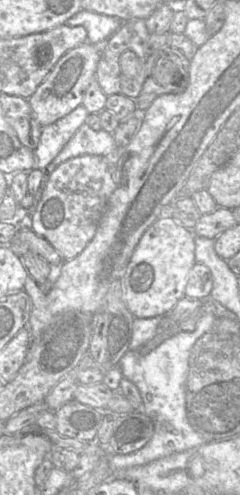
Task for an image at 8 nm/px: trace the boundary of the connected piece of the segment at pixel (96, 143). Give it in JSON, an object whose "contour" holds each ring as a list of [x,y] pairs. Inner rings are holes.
{"contour":[[[86,123],[82,124],[74,136],[65,145],[62,151],[47,165],[42,171],[46,182],[51,173],[63,162],[83,156],[94,155],[107,157],[113,162],[120,159],[120,149],[111,133],[104,131],[94,131]]]}

